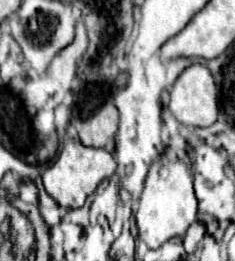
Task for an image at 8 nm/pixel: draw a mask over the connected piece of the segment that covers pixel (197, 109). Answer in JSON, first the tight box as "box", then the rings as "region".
{"box":[170,64,218,126],"region":[[[202,64],[188,66],[174,82],[170,90],[170,112],[186,126],[212,126],[218,116],[218,90],[210,70]]]}

